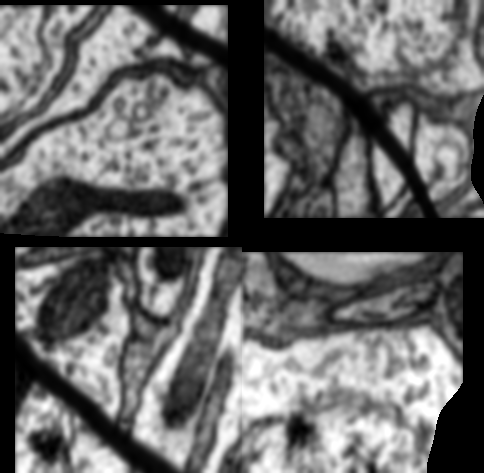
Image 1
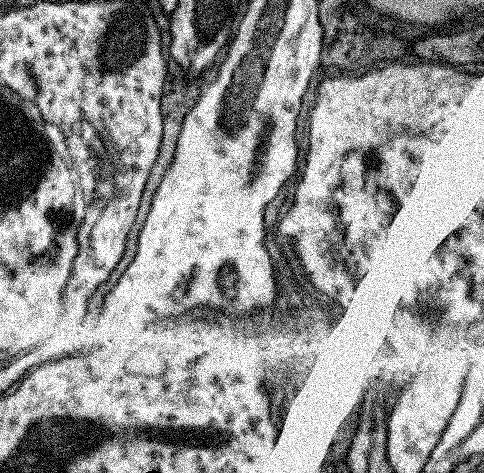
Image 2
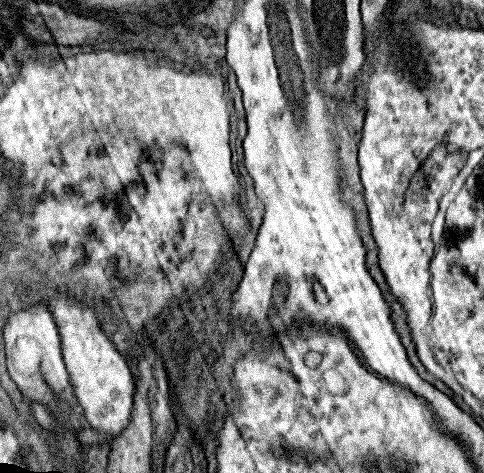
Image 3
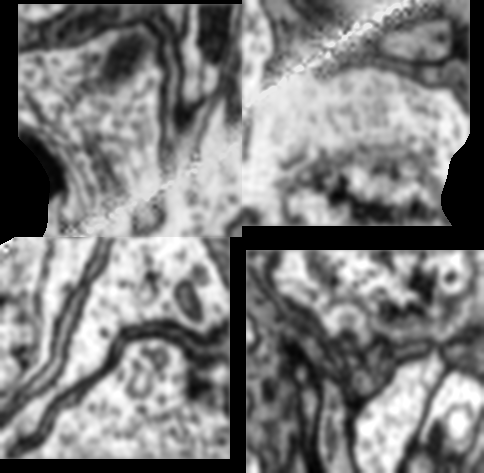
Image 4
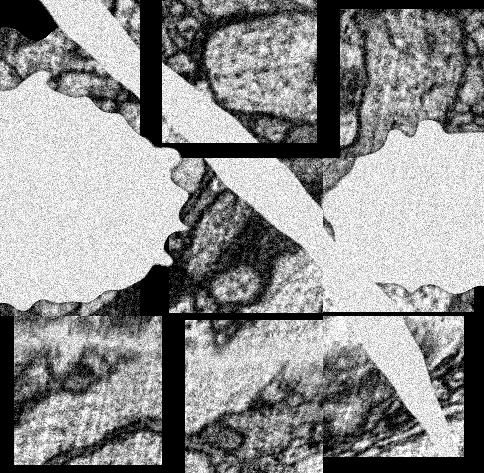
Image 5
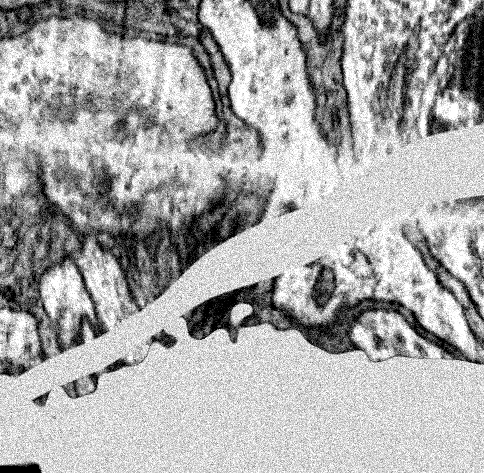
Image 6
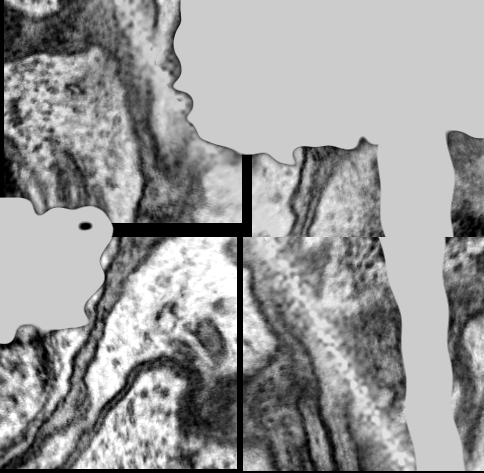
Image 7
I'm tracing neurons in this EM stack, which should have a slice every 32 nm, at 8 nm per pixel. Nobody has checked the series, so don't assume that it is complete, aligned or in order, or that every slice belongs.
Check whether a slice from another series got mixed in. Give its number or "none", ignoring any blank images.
5

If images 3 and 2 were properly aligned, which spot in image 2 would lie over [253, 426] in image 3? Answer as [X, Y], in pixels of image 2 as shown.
[241, 418]

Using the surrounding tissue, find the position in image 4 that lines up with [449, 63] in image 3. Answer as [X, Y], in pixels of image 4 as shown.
[75, 73]

